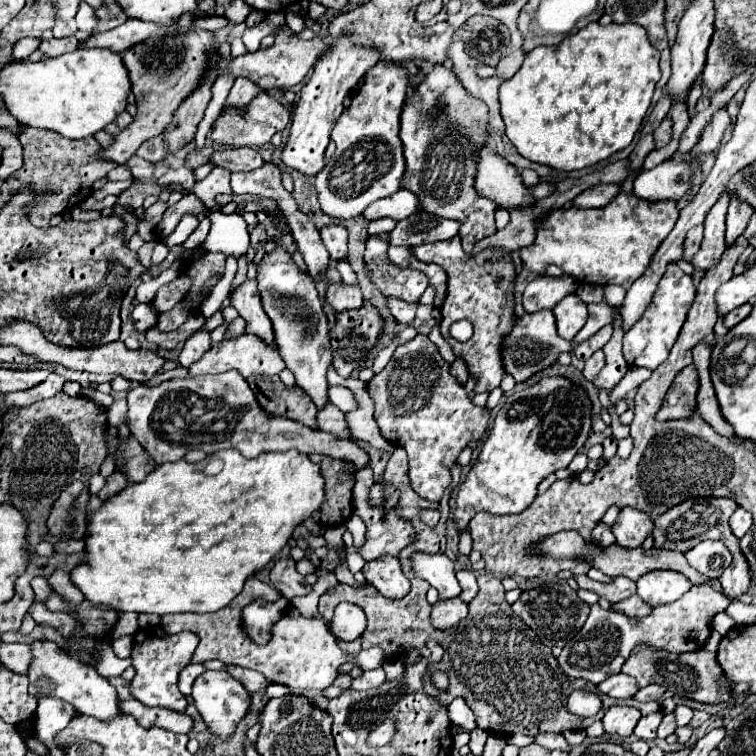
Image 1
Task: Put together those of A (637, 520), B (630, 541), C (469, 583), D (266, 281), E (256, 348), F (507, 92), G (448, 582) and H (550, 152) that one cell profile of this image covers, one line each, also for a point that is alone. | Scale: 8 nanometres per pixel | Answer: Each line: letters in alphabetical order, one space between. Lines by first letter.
A B
C
D
E
F H
G

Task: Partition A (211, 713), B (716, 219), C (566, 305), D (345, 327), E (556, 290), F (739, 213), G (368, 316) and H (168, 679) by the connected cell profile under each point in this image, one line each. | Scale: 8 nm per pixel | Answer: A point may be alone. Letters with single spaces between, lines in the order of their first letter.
A
B
C
D G
E
F
H

